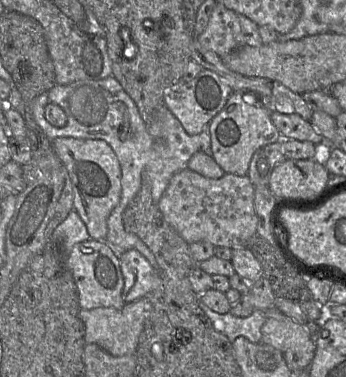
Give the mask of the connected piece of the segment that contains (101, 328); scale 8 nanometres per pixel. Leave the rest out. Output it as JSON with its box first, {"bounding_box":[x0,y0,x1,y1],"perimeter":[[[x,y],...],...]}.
{"bounding_box":[79,298,153,357],"perimeter":[[[148,298],[126,303],[120,310],[111,307],[81,309],[79,316],[85,327],[85,343],[96,344],[115,357],[134,354],[152,309],[153,304]]]}

